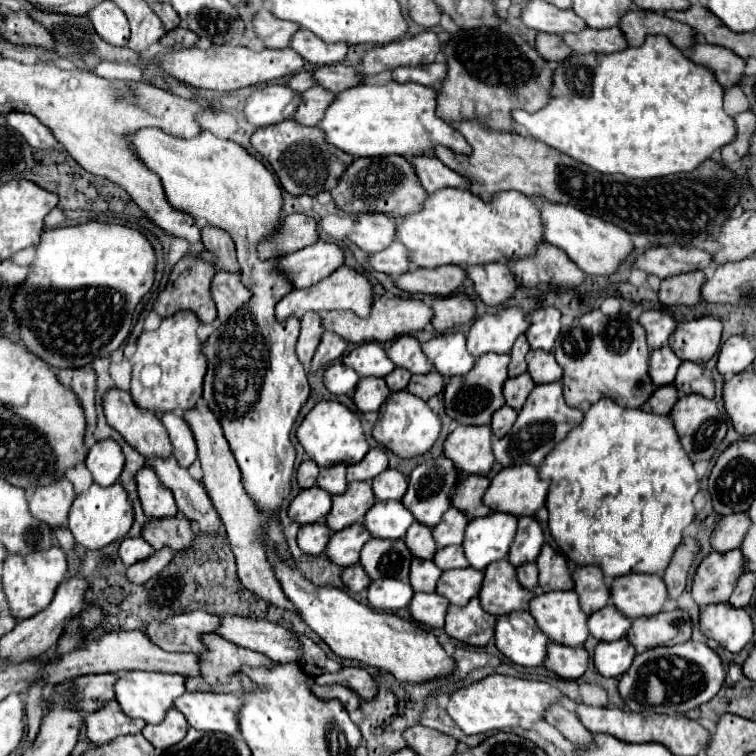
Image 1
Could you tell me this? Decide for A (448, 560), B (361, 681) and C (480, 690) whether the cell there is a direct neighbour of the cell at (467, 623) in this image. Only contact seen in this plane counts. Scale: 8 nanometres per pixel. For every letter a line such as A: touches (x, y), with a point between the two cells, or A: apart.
A: apart
B: apart
C: apart

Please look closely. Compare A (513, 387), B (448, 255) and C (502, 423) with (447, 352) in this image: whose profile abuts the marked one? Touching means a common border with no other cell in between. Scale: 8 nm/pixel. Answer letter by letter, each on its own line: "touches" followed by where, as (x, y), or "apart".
A: apart
B: apart
C: apart

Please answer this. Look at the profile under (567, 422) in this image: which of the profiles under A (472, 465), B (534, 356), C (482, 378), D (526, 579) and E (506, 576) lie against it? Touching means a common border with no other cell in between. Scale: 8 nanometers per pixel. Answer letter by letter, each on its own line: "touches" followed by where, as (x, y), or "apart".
A: touches (492, 450)
B: touches (548, 382)
C: apart
D: apart
E: apart

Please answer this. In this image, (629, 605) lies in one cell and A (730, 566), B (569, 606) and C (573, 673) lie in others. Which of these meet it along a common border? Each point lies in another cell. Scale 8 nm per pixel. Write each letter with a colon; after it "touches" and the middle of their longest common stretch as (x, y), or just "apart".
A: apart
B: apart
C: apart

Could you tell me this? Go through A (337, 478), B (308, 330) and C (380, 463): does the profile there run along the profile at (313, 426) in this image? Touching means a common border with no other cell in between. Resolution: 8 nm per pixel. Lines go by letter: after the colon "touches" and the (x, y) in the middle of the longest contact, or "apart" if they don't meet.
A: touches (333, 464)
B: apart
C: touches (360, 460)

